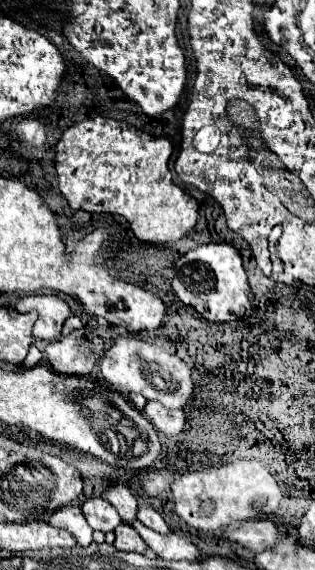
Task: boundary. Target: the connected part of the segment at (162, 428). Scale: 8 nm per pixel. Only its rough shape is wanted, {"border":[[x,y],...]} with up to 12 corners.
{"border":[[147,402],[143,414],[167,435],[186,424],[183,410]]}

